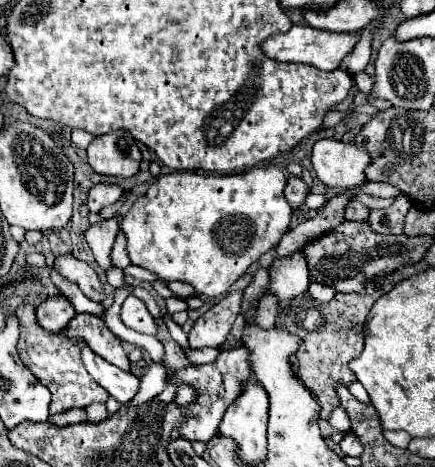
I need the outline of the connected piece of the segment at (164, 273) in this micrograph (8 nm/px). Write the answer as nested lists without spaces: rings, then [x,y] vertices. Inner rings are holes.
[[[277,166],[229,176],[197,172],[159,176],[121,220],[131,264],[167,282],[189,282],[197,294],[209,298],[225,294],[287,232],[293,210],[283,196],[285,182],[287,174]]]

